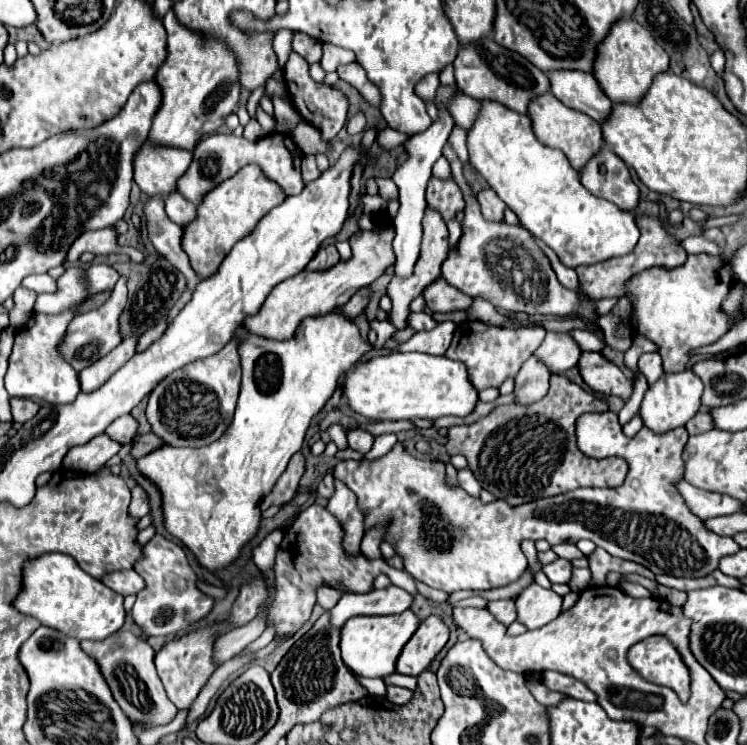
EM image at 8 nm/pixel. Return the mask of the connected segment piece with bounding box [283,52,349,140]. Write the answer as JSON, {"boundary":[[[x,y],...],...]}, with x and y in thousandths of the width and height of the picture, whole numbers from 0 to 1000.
{"boundary":[[[398,70],[387,72],[387,81],[384,81],[382,91],[379,91],[379,102],[382,102],[382,110],[384,110],[384,118],[387,118],[390,137],[392,137],[395,148],[403,153],[403,158],[414,169],[427,174],[432,188],[443,188],[465,164],[465,150],[467,150],[465,129],[448,115],[440,115],[440,113],[432,113],[432,110],[422,110],[414,102],[414,83],[406,75],[400,75]]]}

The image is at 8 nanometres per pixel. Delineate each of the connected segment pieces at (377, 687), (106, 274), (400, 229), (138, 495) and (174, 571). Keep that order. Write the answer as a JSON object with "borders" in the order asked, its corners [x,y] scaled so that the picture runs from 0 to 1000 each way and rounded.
{"borders":[[[[481,910],[481,918],[491,923],[497,934],[515,934],[515,918],[510,910]]],[[[122,354],[114,362],[116,362],[122,395],[130,395],[135,389],[146,389],[159,376],[159,365],[143,354]]],[[[588,113],[585,118],[585,126],[582,126],[582,140],[585,140],[585,161],[580,161],[577,172],[572,172],[572,177],[564,177],[561,183],[550,183],[539,199],[548,204],[548,215],[526,234],[526,242],[534,252],[534,285],[531,290],[526,293],[526,301],[529,301],[529,322],[526,322],[526,336],[529,336],[529,365],[553,365],[553,357],[556,357],[556,349],[561,344],[561,328],[564,328],[564,311],[566,311],[566,303],[564,303],[564,295],[569,290],[569,279],[572,279],[572,271],[569,271],[569,255],[572,255],[572,244],[577,239],[577,226],[580,220],[593,209],[593,193],[598,191],[606,169],[609,169],[609,161],[606,156],[601,153],[601,137],[614,126],[614,118],[612,113],[606,115],[593,115]]],[[[181,650],[178,658],[175,658],[175,666],[178,666],[175,677],[173,677],[175,693],[191,695],[199,687],[199,666],[197,666],[197,660],[186,650]]],[[[207,717],[194,730],[191,752],[181,757],[181,768],[191,773],[197,787],[183,797],[175,827],[194,854],[224,854],[240,846],[250,846],[256,838],[266,835],[285,819],[288,805],[266,792],[264,776],[242,733],[237,733],[234,728],[224,725],[216,717]]]]}

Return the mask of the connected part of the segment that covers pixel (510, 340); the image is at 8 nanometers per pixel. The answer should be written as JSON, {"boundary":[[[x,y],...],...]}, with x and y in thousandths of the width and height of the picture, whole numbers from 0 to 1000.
{"boundary":[[[620,432],[612,438],[606,459],[601,464],[601,470],[596,472],[598,481],[606,483],[617,483],[625,497],[628,505],[636,510],[636,521],[647,523],[655,518],[668,521],[679,507],[687,507],[697,489],[724,464],[727,454],[730,454],[730,443],[727,440],[697,440],[697,443],[679,443],[679,440],[668,440],[668,438],[655,438],[647,432]]]}

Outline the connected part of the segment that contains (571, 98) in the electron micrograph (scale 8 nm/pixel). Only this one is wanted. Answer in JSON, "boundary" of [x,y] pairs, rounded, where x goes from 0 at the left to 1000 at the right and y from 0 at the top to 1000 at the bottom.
{"boundary":[[[743,94],[735,97],[735,105],[738,105],[738,126],[748,132],[756,142],[791,156],[802,166],[815,158],[821,137],[805,121],[797,102],[786,97]]]}

